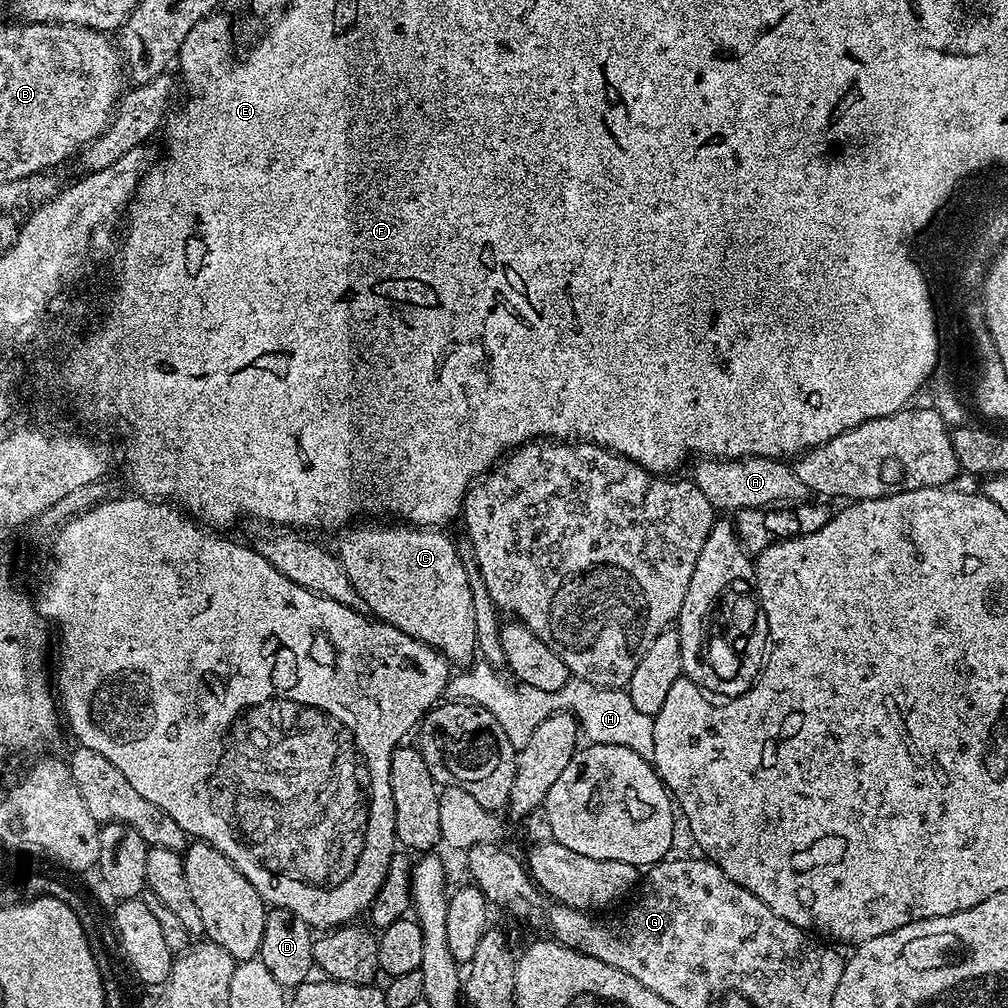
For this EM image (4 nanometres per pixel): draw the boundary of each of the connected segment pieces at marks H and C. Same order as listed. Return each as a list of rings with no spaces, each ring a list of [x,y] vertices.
[[[487,662],[479,663],[457,671],[460,673],[457,676],[455,673],[449,679],[447,699],[466,700],[469,704],[477,704],[490,710],[490,714],[498,718],[498,726],[506,730],[506,738],[510,738],[517,750],[526,746],[528,735],[536,729],[549,709],[556,710],[563,706],[575,716],[579,731],[588,735],[588,744],[626,746],[634,750],[634,754],[645,758],[651,758],[654,754],[654,719],[642,714],[642,710],[638,710],[638,706],[630,702],[627,691],[619,688],[600,688],[585,680],[569,678],[566,686],[562,686],[557,692],[543,692],[513,682],[507,675],[499,676],[496,673],[499,671]]]
[[[388,522],[392,524],[364,524],[361,528],[357,526],[348,526],[339,533],[340,536],[336,540],[334,552],[339,557],[340,565],[346,572],[346,577],[353,583],[354,590],[358,590],[358,594],[362,594],[362,602],[366,602],[368,612],[377,620],[383,620],[385,624],[394,626],[398,630],[402,630],[406,634],[410,634],[410,638],[421,640],[424,644],[429,644],[435,648],[445,660],[456,666],[464,666],[469,663],[477,655],[476,646],[476,627],[474,626],[474,598],[470,598],[470,582],[466,578],[466,570],[464,564],[460,560],[460,553],[457,545],[452,545],[452,540],[448,536],[443,536],[443,531],[436,528],[422,528],[413,526],[407,522]]]

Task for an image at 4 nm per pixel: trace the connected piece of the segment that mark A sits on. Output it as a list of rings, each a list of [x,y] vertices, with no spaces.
[[[741,456],[739,458],[700,458],[695,461],[696,465],[692,468],[690,479],[693,484],[710,498],[713,508],[723,510],[725,508],[728,514],[735,513],[737,508],[759,508],[768,510],[771,504],[780,504],[783,500],[792,500],[791,502],[804,502],[809,499],[810,493],[808,487],[794,474],[792,464],[785,462],[780,458],[770,456]]]

